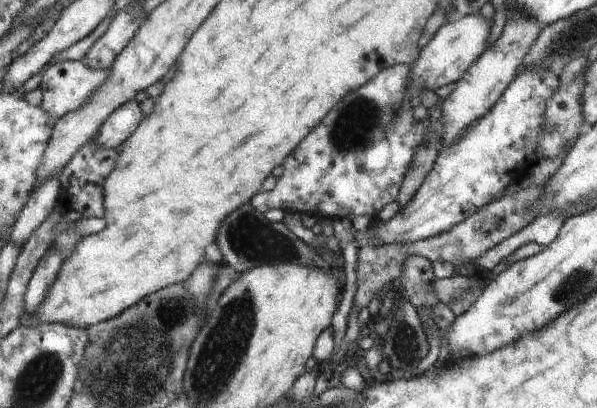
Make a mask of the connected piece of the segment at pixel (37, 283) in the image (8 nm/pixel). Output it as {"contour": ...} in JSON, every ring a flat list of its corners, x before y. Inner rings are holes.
{"contour":[[51,249,40,259,24,296,25,312,34,314,38,310,38,304,46,298,46,290,56,280,63,262,64,256,57,249]]}

